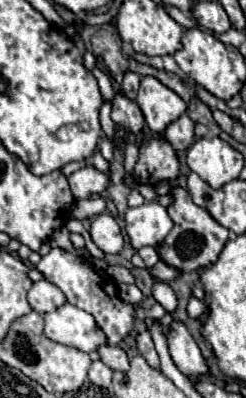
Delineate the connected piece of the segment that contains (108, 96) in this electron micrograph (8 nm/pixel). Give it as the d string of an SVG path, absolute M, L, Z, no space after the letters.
M97 67L93 69L92 73L97 79L99 90L101 96L103 97L103 100L111 101L114 97L114 93L110 76Z

